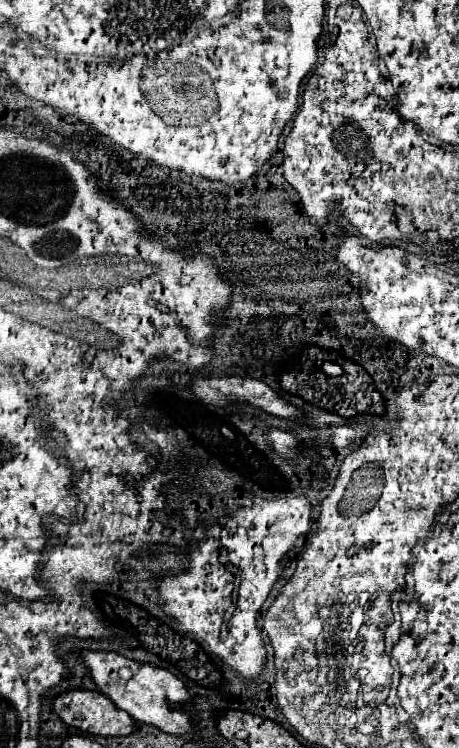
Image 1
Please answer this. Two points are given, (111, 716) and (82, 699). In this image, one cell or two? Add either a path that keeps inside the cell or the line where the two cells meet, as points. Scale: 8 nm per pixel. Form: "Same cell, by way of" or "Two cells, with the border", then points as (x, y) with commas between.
Same cell, by way of (107, 711)

